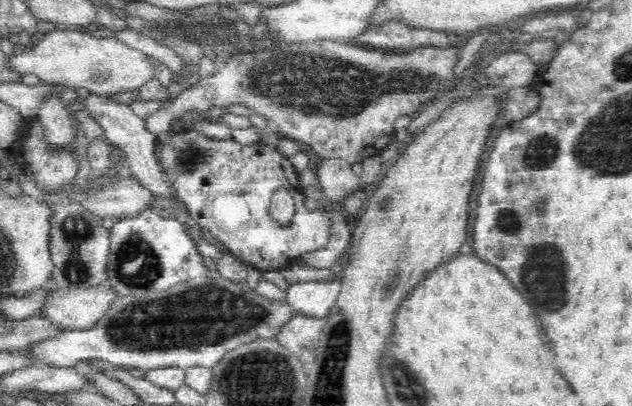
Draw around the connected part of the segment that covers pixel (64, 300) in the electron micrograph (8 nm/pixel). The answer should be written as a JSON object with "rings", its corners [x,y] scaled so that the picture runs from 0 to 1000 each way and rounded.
{"rings":[[[172,697],[141,709],[76,712],[60,778],[103,813],[138,813],[169,764],[185,722]]]}

